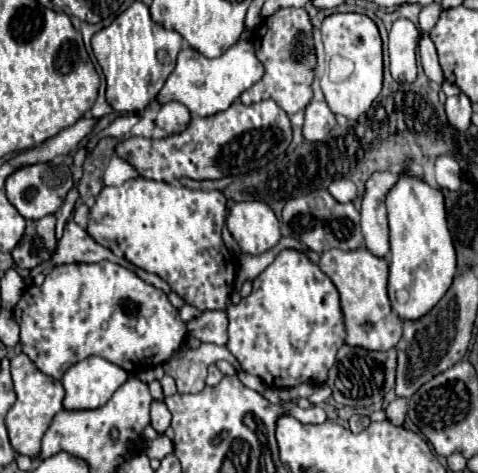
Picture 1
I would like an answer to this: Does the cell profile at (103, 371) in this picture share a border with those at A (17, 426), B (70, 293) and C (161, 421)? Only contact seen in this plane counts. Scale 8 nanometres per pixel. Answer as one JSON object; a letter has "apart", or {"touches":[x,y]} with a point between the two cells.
{"A":{"touches":[64,392]},"B":{"touches":[101,357]},"C":"apart"}

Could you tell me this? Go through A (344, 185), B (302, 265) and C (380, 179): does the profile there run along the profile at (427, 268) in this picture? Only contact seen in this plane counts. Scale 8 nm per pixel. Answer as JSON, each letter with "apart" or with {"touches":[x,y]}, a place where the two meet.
{"A":"apart","B":"apart","C":{"touches":[386,207]}}

